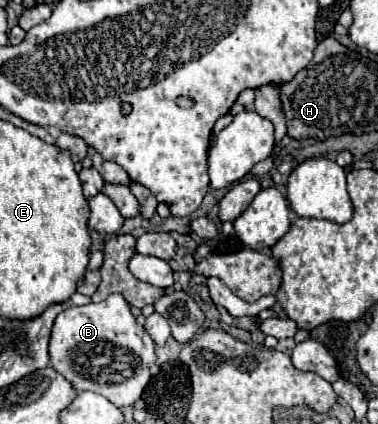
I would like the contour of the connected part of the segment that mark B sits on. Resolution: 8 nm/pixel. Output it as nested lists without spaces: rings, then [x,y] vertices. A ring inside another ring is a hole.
[[[110,294],[100,304],[70,306],[56,316],[50,338],[50,364],[62,372],[76,390],[90,390],[108,398],[114,406],[136,404],[150,382],[150,366],[156,362],[156,344],[138,326],[122,294]]]

